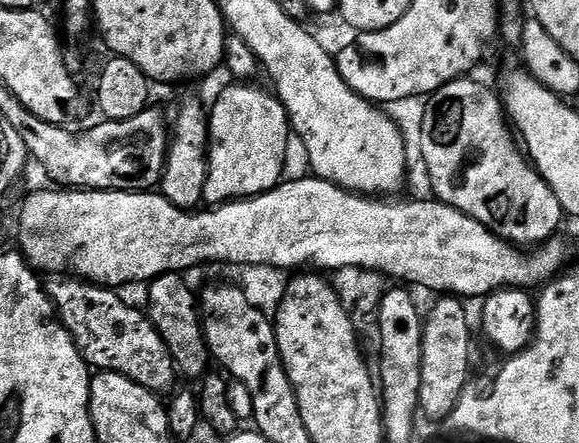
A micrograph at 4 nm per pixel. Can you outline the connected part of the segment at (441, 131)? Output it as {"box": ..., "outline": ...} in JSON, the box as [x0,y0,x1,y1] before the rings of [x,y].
{"box":[423,78,563,246],"outline":[[[473,78],[452,80],[433,93],[423,122],[423,157],[426,158],[427,169],[430,171],[434,197],[442,204],[449,204],[475,218],[499,239],[518,246],[536,246],[558,235],[557,227],[563,221],[559,198],[555,198],[551,186],[547,186],[547,182],[519,147],[514,129],[507,119],[502,97],[498,93],[496,96],[491,89],[476,84]]]}

